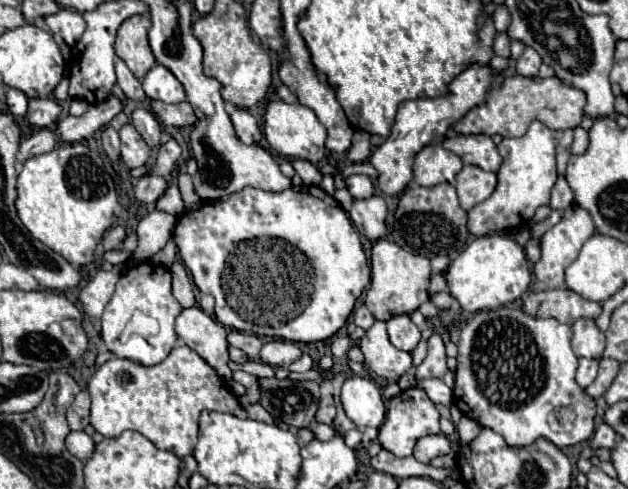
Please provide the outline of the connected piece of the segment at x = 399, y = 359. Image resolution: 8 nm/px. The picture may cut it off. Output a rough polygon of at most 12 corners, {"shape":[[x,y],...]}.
{"shape":[[384,321],[360,339],[366,367],[390,383],[412,355],[390,343]]}

